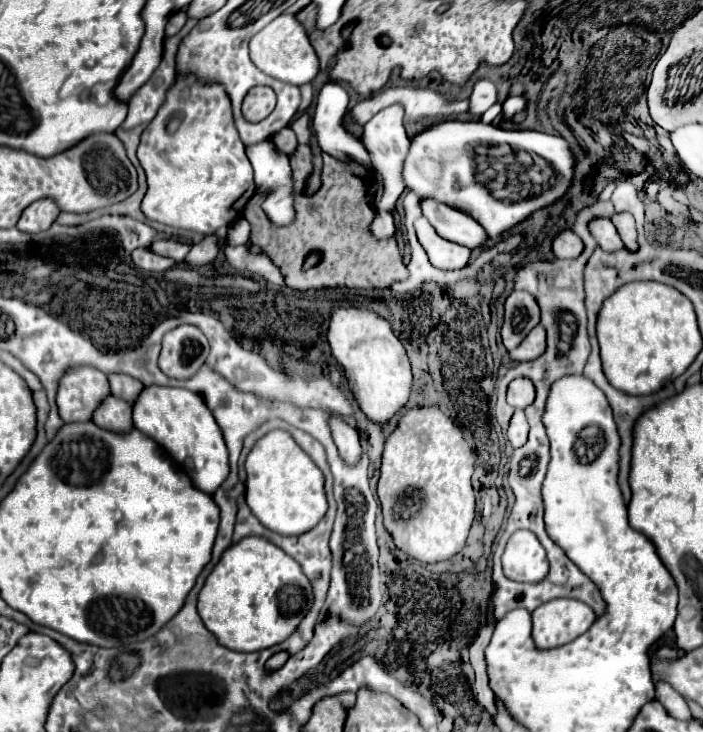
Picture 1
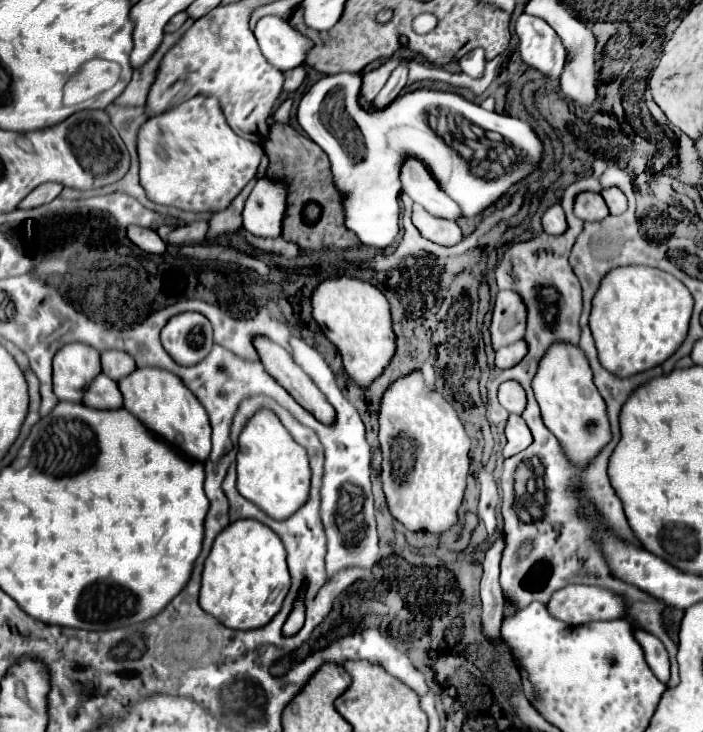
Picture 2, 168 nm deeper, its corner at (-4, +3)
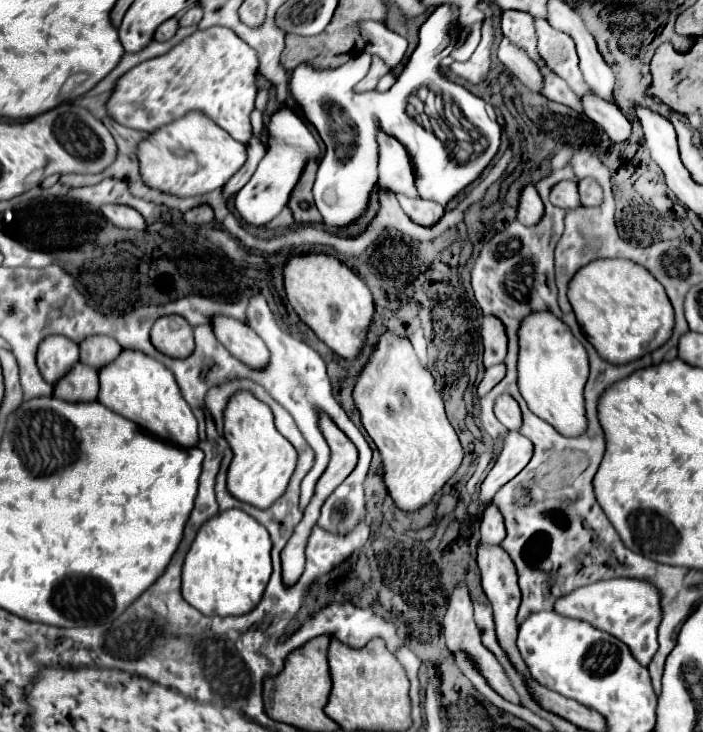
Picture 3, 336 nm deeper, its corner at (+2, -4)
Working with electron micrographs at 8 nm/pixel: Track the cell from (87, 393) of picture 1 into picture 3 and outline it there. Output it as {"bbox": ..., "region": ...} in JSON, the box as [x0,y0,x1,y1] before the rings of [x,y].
{"bbox":[37,337,79,385],"region":[[[47,337],[37,351],[37,365],[49,385],[57,385],[79,363],[79,345],[67,337]]]}

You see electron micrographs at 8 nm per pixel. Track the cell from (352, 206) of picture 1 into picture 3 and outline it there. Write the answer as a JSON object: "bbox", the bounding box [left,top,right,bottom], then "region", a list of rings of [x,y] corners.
{"bbox":[289,159,323,223],"region":[[[313,159],[313,161],[307,161],[303,173],[301,173],[301,179],[297,181],[293,193],[291,193],[291,199],[289,199],[289,209],[293,213],[293,219],[295,223],[323,223],[323,217],[321,213],[315,209],[315,201],[311,197],[311,187],[315,183],[315,173],[317,173],[317,167],[319,167],[319,161]]]}

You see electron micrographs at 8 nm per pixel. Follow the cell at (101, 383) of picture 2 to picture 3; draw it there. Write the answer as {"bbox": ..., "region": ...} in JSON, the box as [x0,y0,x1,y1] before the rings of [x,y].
{"bbox":[53,363,99,403],"region":[[[77,363],[63,381],[59,381],[53,389],[53,395],[67,403],[91,403],[97,401],[99,395],[99,373],[95,369]]]}

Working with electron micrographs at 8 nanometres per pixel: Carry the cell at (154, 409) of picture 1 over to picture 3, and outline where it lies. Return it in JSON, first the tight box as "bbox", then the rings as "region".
{"bbox":[99,351,197,449],"region":[[[121,351],[117,361],[99,371],[99,383],[99,401],[107,409],[127,417],[129,421],[135,421],[147,433],[171,445],[179,445],[183,449],[197,447],[197,419],[191,413],[191,407],[183,401],[173,373],[159,361],[147,357],[141,351]]]}

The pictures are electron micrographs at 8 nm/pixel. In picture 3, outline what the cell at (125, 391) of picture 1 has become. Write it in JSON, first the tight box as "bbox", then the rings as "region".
{"bbox":[79,337,123,369],"region":[[[87,337],[83,341],[83,345],[79,345],[81,349],[81,363],[91,365],[93,369],[103,369],[105,365],[109,365],[111,361],[115,361],[119,357],[119,353],[123,351],[121,345],[111,339],[111,337]]]}

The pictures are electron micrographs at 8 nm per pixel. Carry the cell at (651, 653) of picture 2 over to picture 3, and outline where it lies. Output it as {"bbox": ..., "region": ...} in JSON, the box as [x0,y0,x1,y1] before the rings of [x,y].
{"bbox":[555,579,661,667],"region":[[[635,579],[597,581],[559,597],[559,601],[555,601],[555,611],[563,617],[587,621],[589,625],[617,637],[631,649],[633,657],[643,667],[649,667],[653,655],[659,649],[657,627],[661,619],[661,607],[659,607],[659,591],[651,583]]]}

